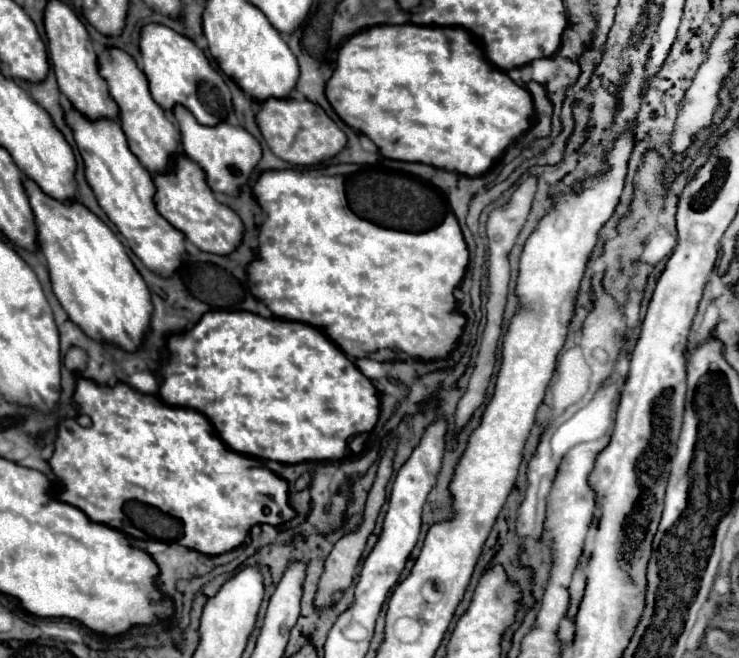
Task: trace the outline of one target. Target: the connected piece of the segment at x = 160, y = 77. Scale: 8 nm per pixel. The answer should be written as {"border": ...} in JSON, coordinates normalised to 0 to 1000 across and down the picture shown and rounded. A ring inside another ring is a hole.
{"border":[[[202,36],[191,49],[191,103],[202,122],[207,152],[221,167],[234,167],[237,158],[250,161],[275,191],[296,185],[318,185],[313,140],[294,106],[286,103],[280,85],[250,55],[215,36]]]}

